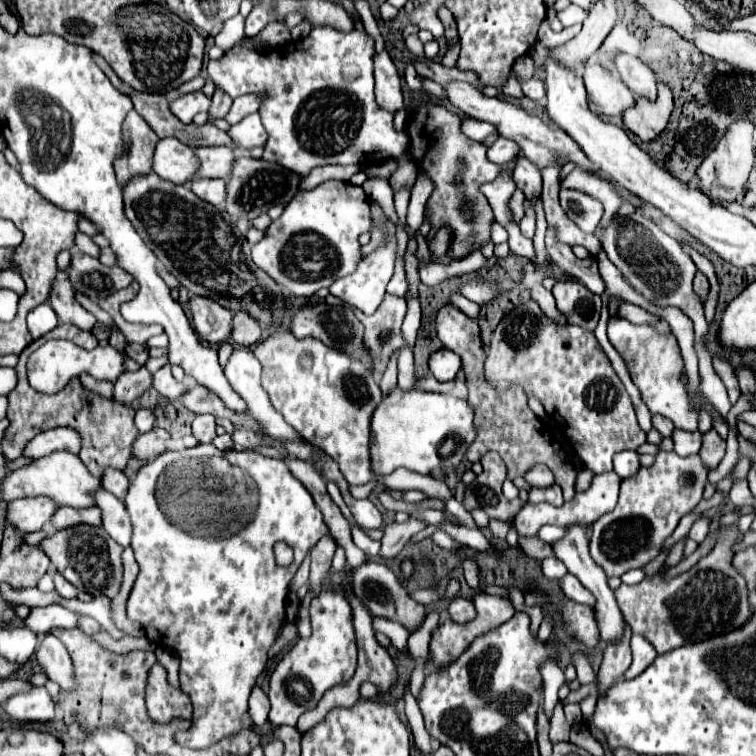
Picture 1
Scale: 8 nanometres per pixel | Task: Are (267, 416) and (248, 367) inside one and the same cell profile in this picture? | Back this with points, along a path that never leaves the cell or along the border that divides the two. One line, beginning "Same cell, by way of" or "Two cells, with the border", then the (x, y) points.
Same cell, by way of (240, 371)

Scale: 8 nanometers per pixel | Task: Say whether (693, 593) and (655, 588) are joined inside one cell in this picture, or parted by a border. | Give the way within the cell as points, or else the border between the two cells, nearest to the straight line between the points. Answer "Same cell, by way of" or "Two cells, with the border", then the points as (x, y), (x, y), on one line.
Same cell, by way of (661, 594)

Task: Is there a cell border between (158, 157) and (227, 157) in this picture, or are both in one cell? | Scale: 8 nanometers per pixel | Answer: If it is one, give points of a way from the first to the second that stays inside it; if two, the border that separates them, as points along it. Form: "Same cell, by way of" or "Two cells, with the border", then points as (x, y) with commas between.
Two cells, with the border (194, 149), (194, 153), (196, 154), (196, 157), (199, 159), (200, 162), (196, 178)

